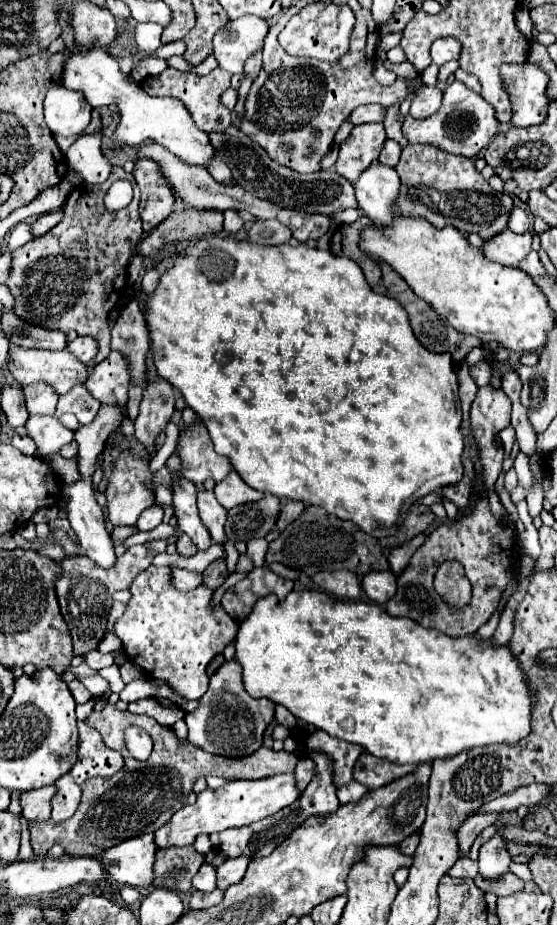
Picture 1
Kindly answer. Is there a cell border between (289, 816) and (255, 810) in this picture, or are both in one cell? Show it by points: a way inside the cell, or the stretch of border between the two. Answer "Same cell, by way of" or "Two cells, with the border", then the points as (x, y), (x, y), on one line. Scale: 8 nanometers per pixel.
Two cells, with the border (209, 836), (212, 833), (222, 832), (229, 828), (245, 827), (256, 821), (261, 821), (270, 815), (275, 815), (280, 809), (292, 805), (301, 794)

